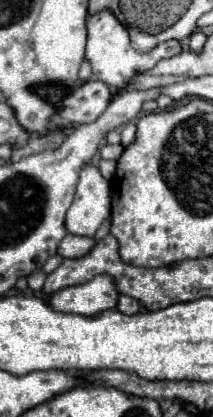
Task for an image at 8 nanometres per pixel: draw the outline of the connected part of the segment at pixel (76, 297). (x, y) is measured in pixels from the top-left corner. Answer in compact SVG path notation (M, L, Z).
M96 275L92 281L84 285L66 287L52 295L50 305L56 311L76 313L76 315L96 315L116 307L120 293L116 291L116 283L108 275Z

